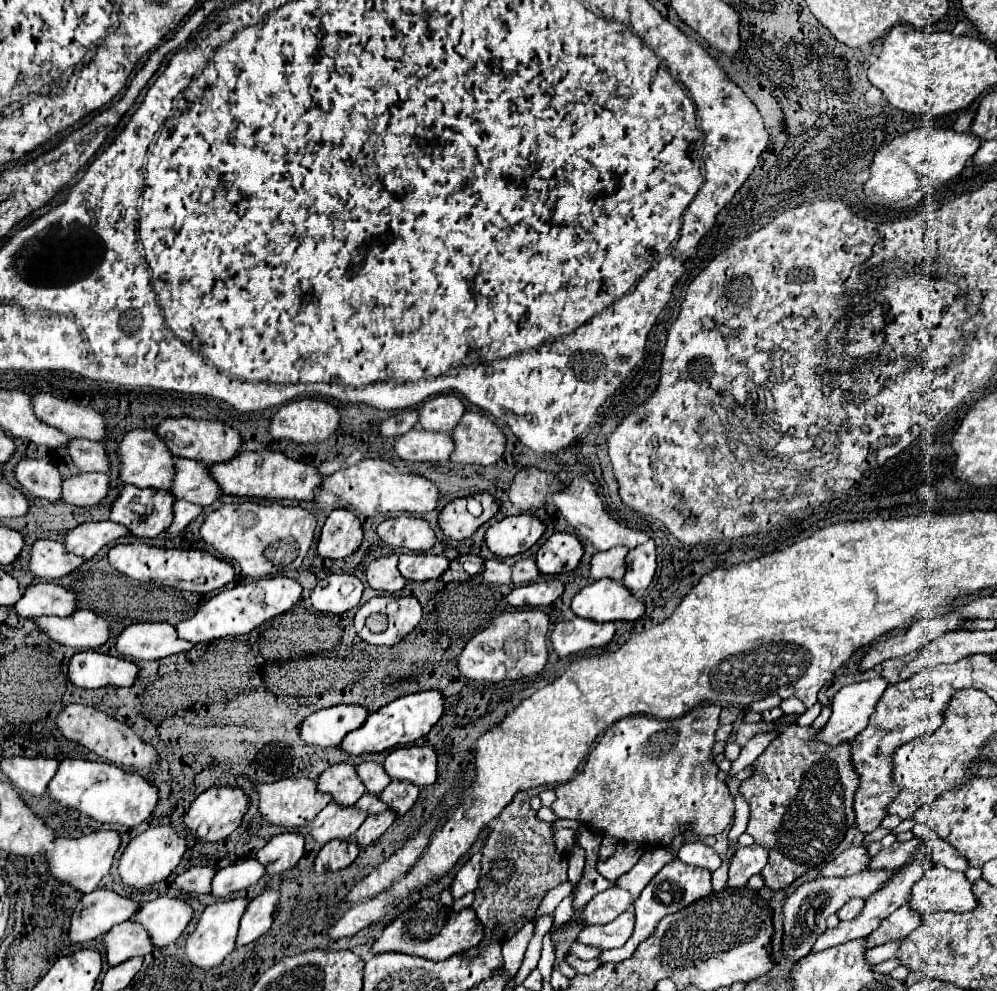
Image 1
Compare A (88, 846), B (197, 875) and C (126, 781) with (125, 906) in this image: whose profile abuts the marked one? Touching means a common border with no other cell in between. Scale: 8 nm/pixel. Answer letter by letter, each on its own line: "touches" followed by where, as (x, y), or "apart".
A: touches (88, 892)
B: apart
C: apart

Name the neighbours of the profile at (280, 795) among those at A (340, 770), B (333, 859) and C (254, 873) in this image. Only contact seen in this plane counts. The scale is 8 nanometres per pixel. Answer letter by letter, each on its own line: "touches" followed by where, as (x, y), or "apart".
A: touches (322, 792)
B: apart
C: apart

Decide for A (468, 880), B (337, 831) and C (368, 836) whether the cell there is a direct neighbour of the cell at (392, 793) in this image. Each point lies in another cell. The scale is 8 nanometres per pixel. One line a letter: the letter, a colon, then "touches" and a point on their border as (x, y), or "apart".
A: apart
B: apart
C: touches (393, 811)

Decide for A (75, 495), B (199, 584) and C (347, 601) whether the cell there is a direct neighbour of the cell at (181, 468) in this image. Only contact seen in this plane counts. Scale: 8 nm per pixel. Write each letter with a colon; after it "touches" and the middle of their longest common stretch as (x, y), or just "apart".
A: apart
B: apart
C: apart

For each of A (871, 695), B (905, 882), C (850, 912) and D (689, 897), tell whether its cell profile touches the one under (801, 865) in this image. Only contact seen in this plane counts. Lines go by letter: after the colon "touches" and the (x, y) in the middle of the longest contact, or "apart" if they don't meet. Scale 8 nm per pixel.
A: touches (829, 743)
B: apart
C: apart
D: apart

